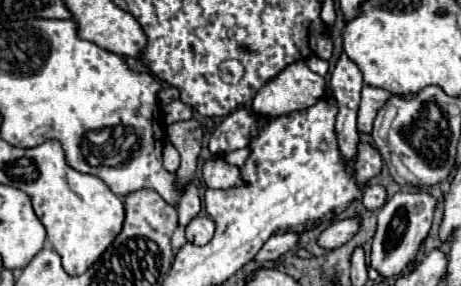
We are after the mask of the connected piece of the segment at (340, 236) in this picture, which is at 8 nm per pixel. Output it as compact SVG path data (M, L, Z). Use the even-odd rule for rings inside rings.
M343 219L343 221L335 221L329 227L325 227L319 235L319 247L323 249L337 249L341 245L345 245L359 229L359 221L357 219Z

